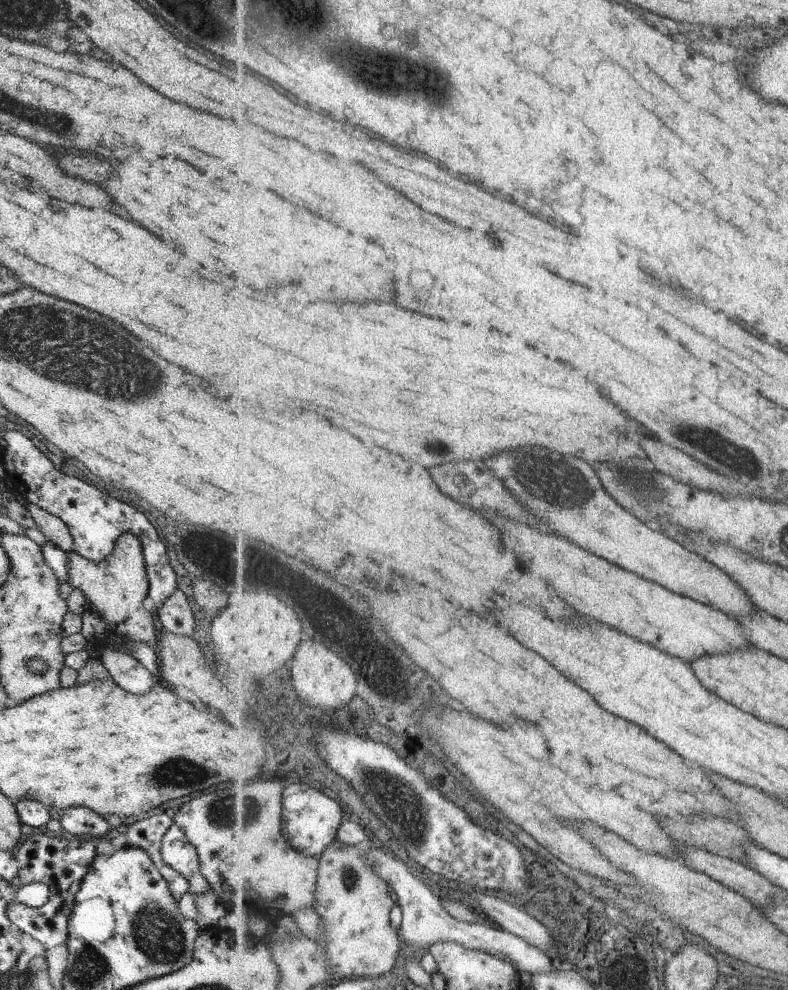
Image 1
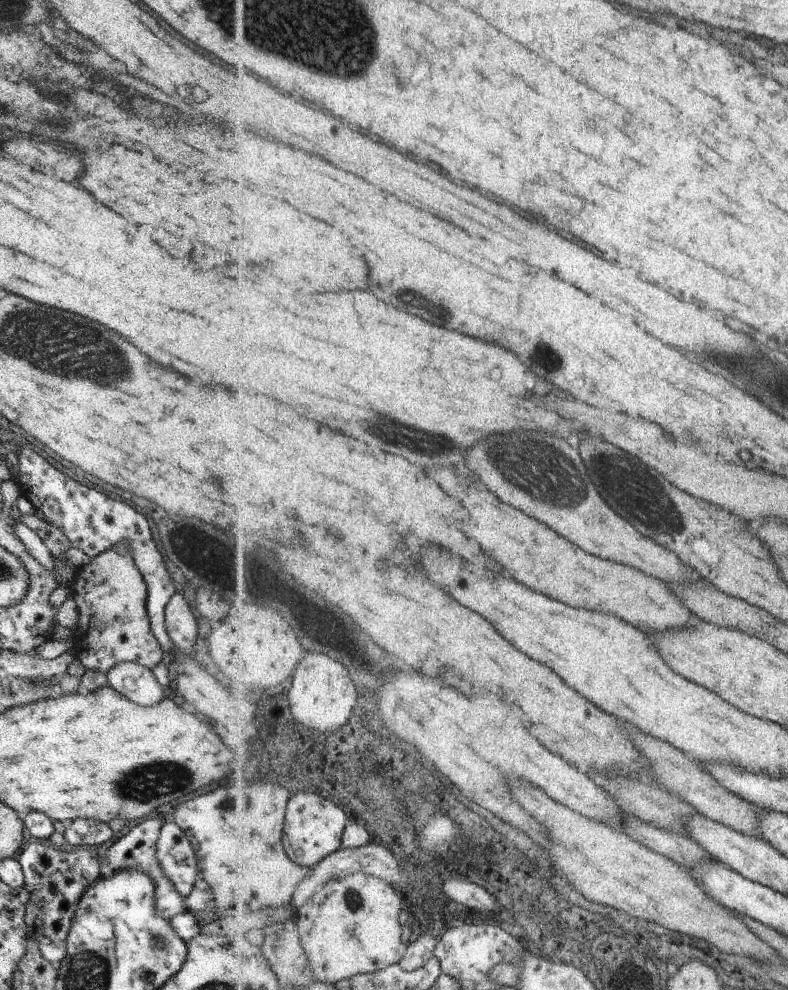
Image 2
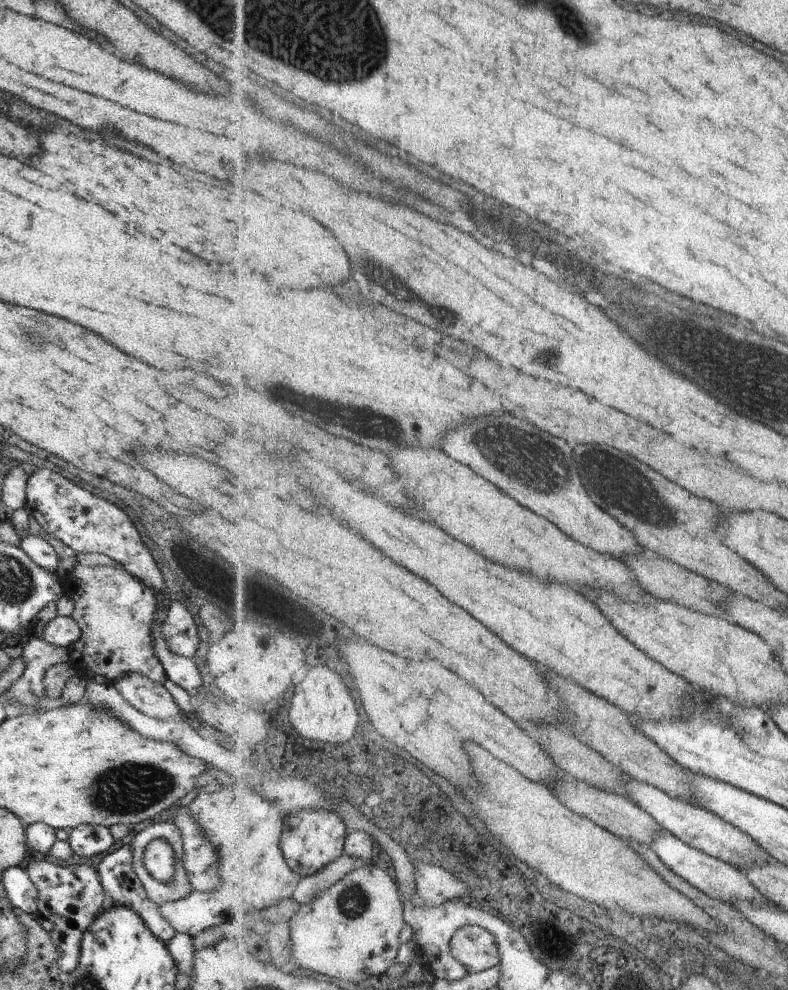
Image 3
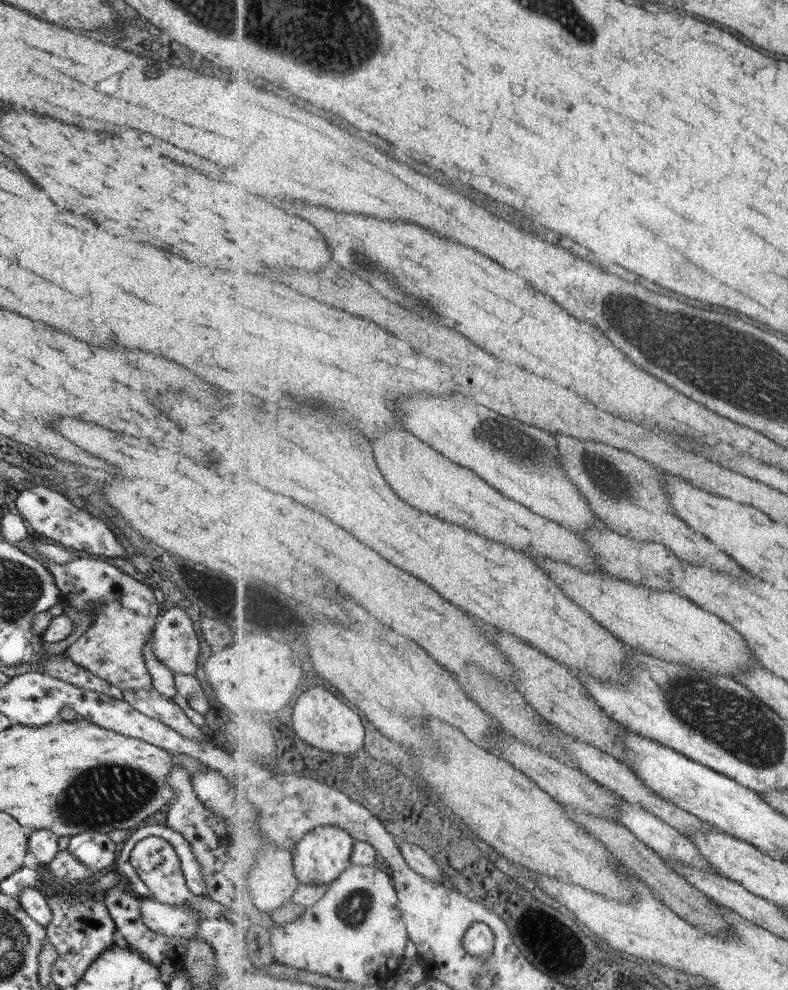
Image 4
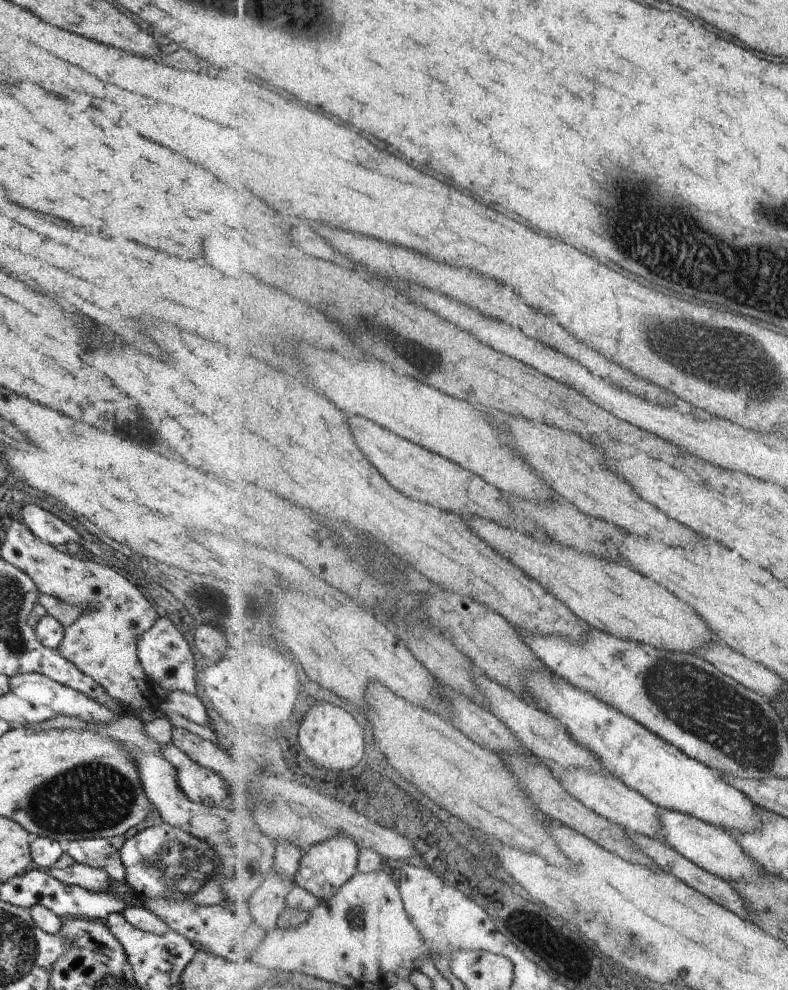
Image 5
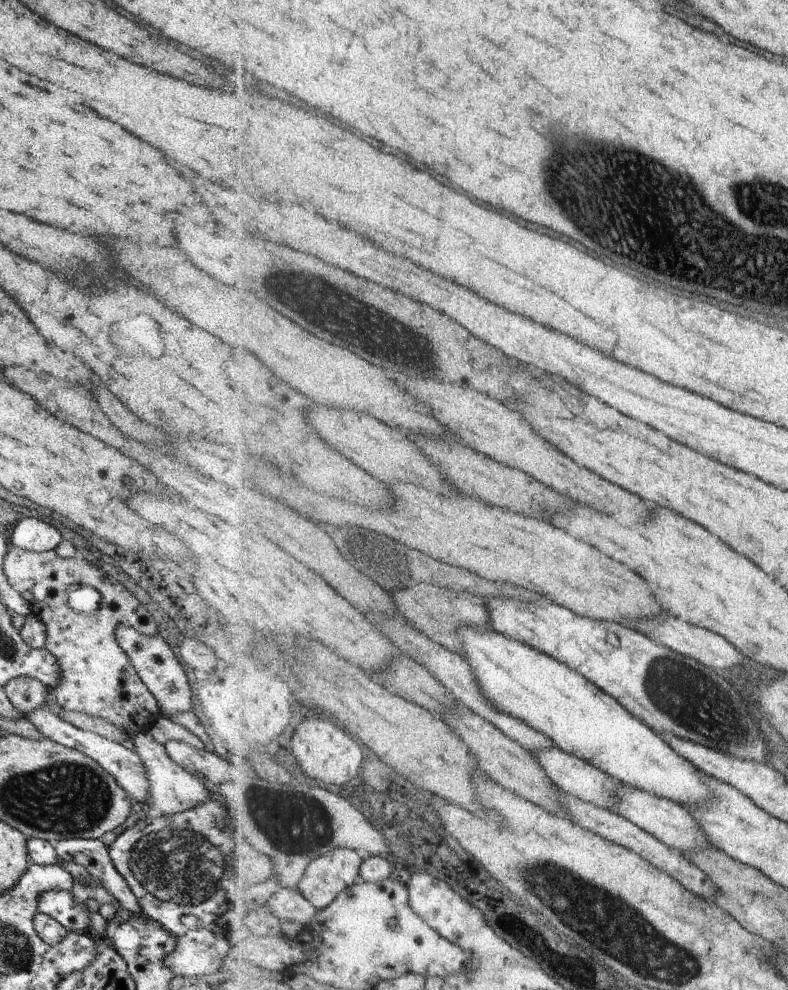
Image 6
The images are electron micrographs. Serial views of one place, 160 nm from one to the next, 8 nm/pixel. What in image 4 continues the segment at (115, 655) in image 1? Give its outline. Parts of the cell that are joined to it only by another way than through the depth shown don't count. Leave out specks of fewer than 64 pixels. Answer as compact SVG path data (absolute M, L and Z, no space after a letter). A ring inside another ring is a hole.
M153 687L147 690L121 691L122 699L137 712L162 722L175 732L190 739L211 739L206 729L196 727L173 699L159 694Z

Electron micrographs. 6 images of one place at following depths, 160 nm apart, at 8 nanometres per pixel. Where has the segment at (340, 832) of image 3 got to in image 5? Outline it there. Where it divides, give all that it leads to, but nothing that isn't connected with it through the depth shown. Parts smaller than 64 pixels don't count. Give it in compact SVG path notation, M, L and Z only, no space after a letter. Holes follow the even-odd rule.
M337 835L329 840L311 844L307 852L303 852L300 866L295 875L295 885L306 888L322 900L329 900L358 870L361 848L347 835Z

